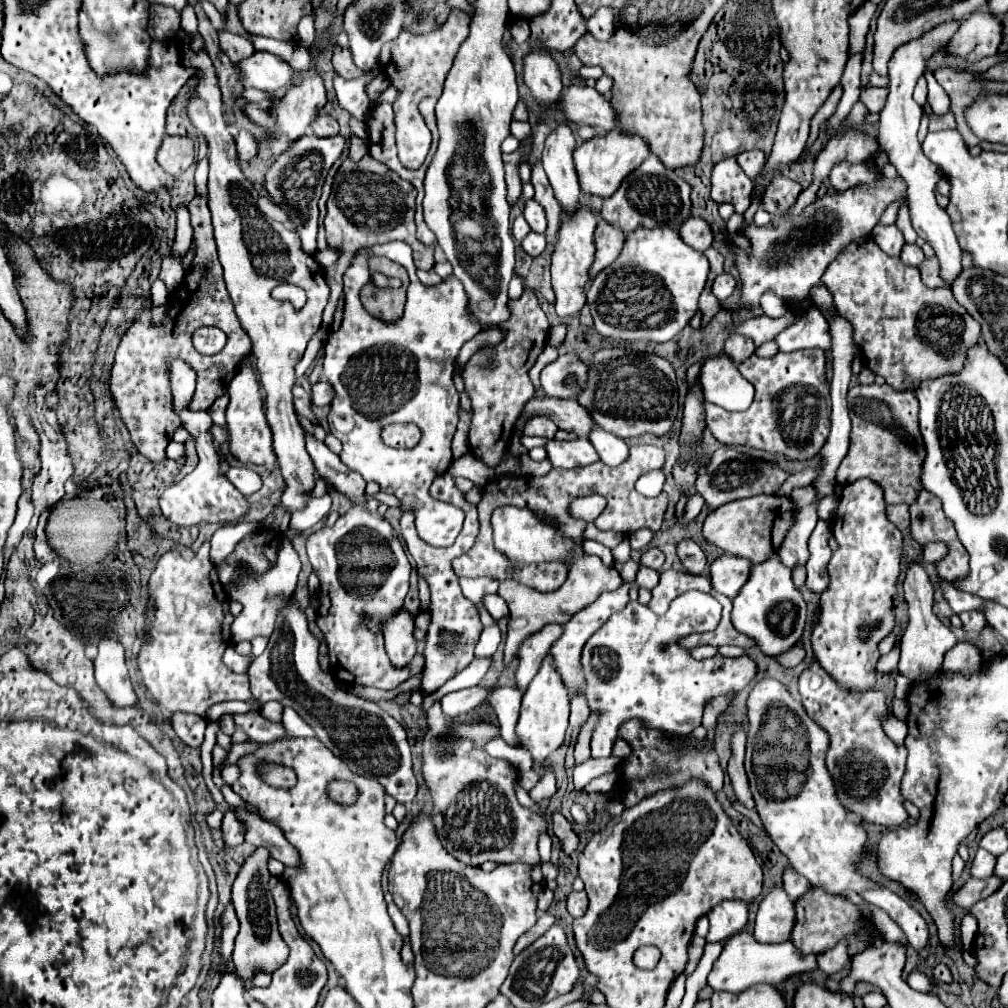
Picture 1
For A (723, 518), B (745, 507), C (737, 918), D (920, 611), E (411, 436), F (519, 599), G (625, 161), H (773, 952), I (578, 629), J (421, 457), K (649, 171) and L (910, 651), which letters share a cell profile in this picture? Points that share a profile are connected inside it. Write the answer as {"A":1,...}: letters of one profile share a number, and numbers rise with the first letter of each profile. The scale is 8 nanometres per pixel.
{"A":1,"B":1,"C":2,"D":3,"E":4,"F":5,"G":6,"H":7,"I":8,"J":9,"K":10,"L":3}

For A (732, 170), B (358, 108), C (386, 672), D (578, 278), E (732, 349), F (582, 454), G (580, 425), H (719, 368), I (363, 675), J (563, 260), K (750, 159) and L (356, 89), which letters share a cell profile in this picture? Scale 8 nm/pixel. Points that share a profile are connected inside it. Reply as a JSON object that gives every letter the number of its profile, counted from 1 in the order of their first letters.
{"A":1,"B":2,"C":3,"D":4,"E":5,"F":6,"G":7,"H":8,"I":3,"J":4,"K":9,"L":2}

